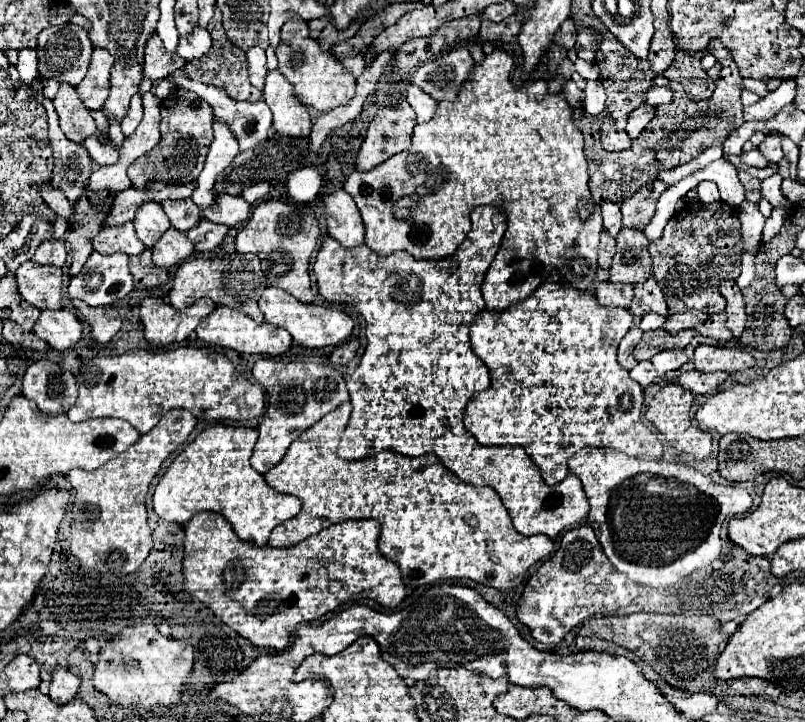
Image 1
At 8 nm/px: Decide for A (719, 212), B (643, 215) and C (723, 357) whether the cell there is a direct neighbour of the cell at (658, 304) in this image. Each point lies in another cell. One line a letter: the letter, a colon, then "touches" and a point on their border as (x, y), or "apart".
A: touches (663, 294)
B: apart
C: apart

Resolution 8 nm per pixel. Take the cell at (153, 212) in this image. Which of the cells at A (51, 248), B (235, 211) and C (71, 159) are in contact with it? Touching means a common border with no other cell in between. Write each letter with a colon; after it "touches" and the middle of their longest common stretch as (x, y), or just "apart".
A: apart
B: apart
C: apart

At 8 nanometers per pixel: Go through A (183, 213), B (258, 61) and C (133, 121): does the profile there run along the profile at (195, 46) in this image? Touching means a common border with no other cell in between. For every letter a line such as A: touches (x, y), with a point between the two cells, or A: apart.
A: apart
B: apart
C: apart

